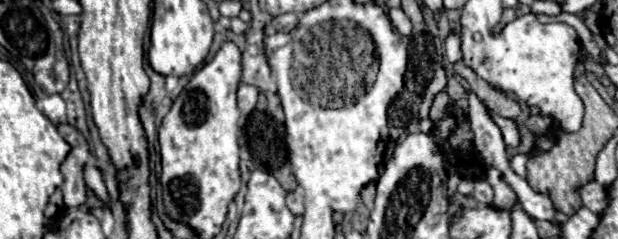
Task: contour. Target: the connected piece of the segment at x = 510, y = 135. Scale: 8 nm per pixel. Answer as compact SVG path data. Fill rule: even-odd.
M488 111L488 113L490 113L490 117L492 117L492 121L500 127L506 147L518 147L518 145L520 145L520 129L518 129L518 123L516 123L514 119L500 117L498 113L492 113L492 111Z

